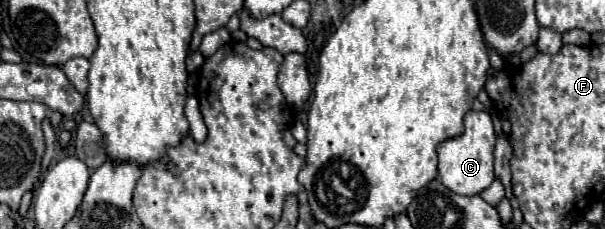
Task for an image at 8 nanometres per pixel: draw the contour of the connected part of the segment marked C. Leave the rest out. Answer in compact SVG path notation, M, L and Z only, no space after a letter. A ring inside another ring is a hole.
M468 111L464 117L466 131L460 137L438 145L438 179L458 195L478 195L494 181L494 143L496 133L486 111Z

